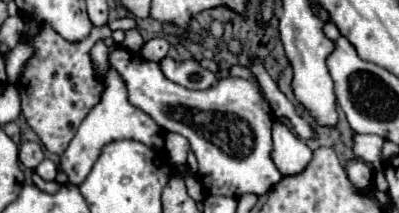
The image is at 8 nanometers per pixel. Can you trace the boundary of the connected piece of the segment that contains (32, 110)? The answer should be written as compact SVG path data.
M40 24L38 34L32 36L34 54L28 60L22 76L16 80L16 88L22 98L24 118L28 126L40 136L48 152L62 154L70 144L70 140L74 138L74 132L78 130L80 122L102 98L104 82L102 76L94 70L94 64L90 60L90 48L100 38L104 38L108 46L110 42L114 42L112 30L108 26L92 28L90 36L82 42L64 40L48 24Z

